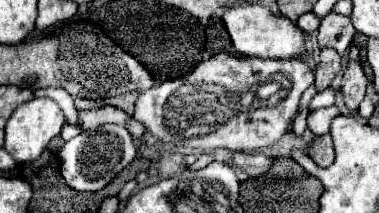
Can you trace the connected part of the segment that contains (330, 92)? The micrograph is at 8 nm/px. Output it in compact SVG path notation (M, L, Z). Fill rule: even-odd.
M328 87L322 93L314 95L314 99L310 101L310 109L314 111L314 109L320 109L320 107L332 107L334 103L336 103L336 89Z

